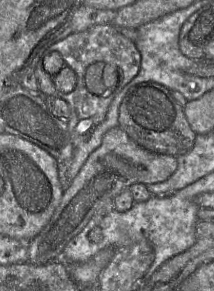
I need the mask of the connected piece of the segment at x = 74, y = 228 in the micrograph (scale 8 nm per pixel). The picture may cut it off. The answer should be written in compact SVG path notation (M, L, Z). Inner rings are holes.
M122 129L108 130L101 145L81 166L69 186L66 186L60 204L41 232L28 242L27 263L40 266L62 256L66 244L87 225L98 207L107 199L113 199L132 184L154 184L168 179L177 169L177 158L157 154L137 145Z

